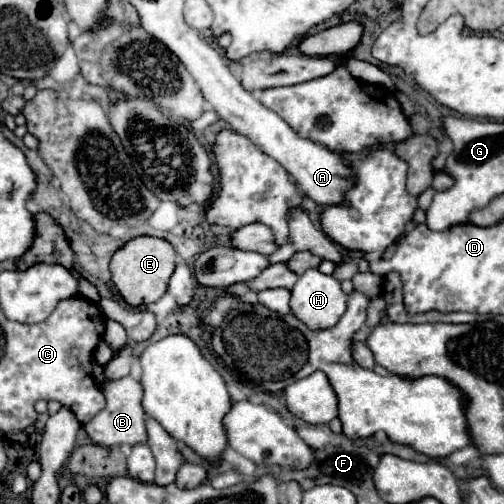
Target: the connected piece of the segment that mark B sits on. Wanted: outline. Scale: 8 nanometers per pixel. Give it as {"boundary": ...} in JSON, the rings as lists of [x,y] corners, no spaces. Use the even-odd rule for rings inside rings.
{"boundary":[[[124,377],[124,379],[102,379],[102,381],[96,381],[100,385],[100,391],[104,393],[106,397],[106,407],[96,413],[86,425],[86,433],[88,437],[98,443],[98,445],[104,445],[104,447],[110,447],[110,445],[122,445],[122,443],[128,443],[128,445],[138,445],[138,443],[146,443],[146,427],[144,427],[144,421],[146,421],[146,413],[140,405],[142,401],[142,385],[138,381],[134,381],[132,377]]]}

